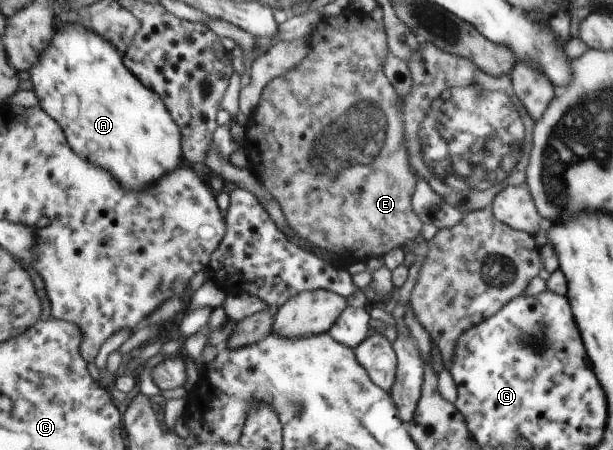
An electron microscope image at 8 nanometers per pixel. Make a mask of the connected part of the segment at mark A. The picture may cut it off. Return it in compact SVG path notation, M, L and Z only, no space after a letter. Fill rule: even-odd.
M65 24L56 28L52 45L42 53L40 63L29 72L39 106L58 121L69 145L95 166L108 170L121 186L143 190L159 176L182 163L181 133L169 115L164 101L146 88L124 65L122 55L104 36L81 24Z

